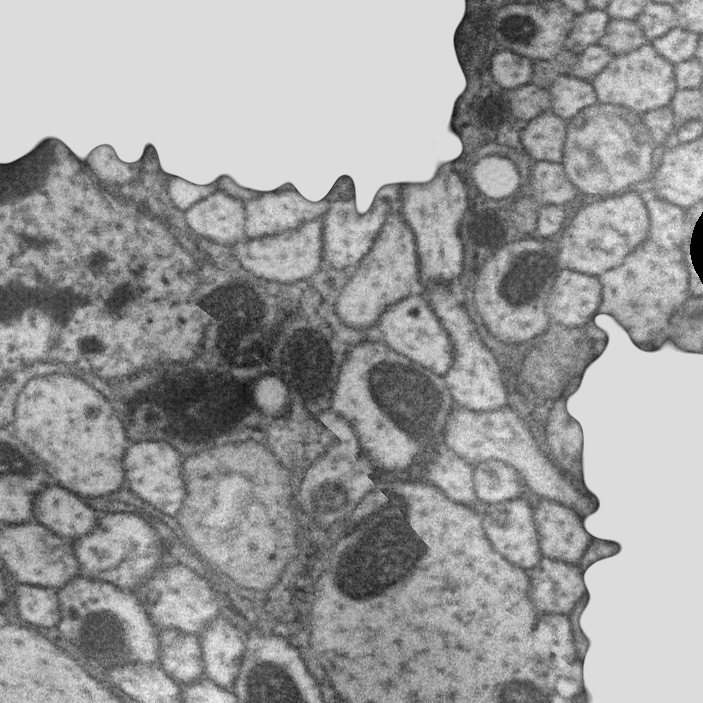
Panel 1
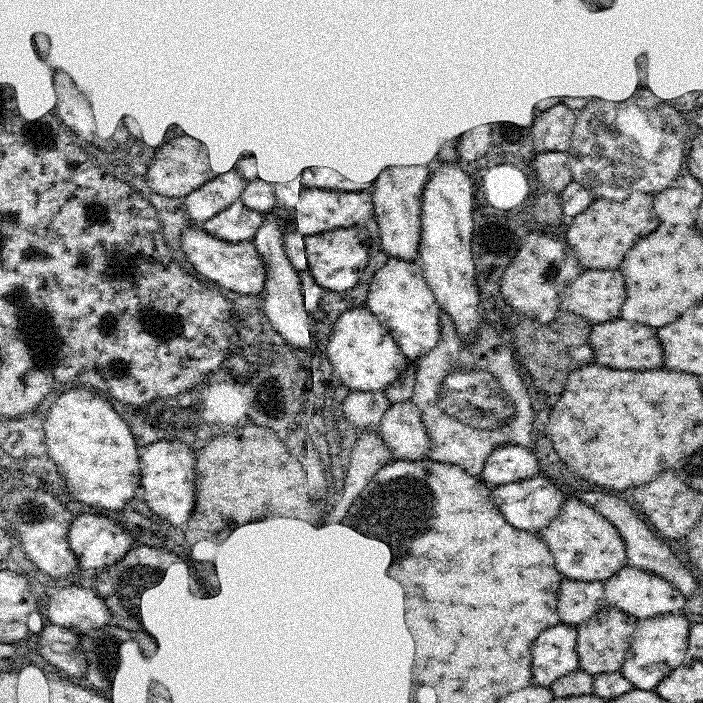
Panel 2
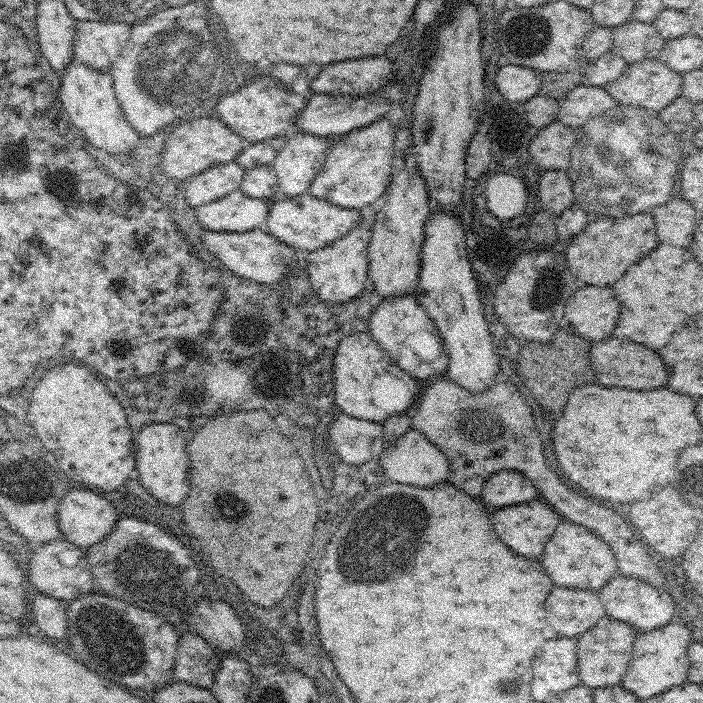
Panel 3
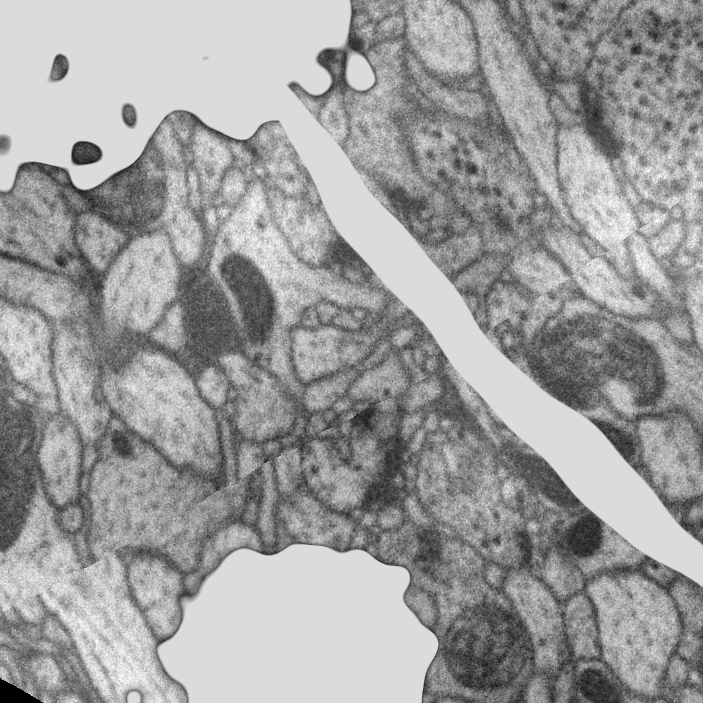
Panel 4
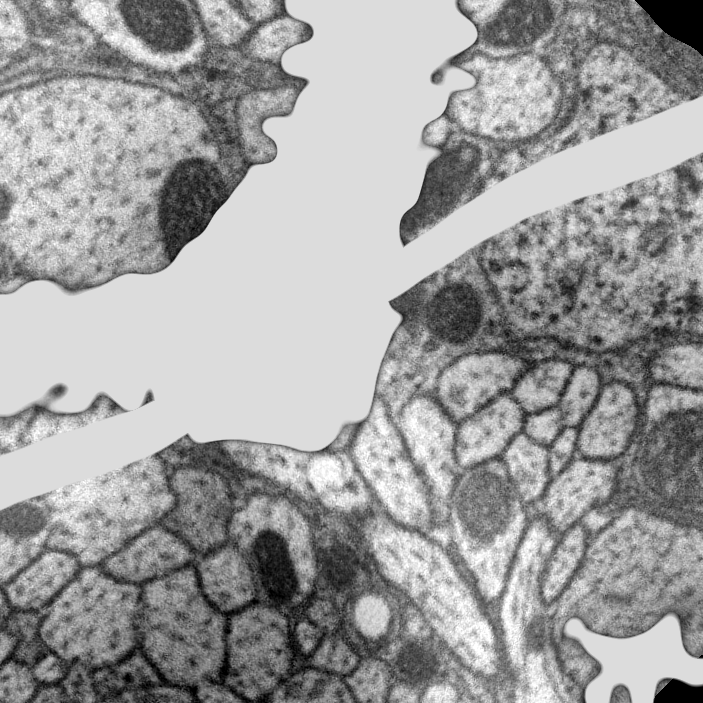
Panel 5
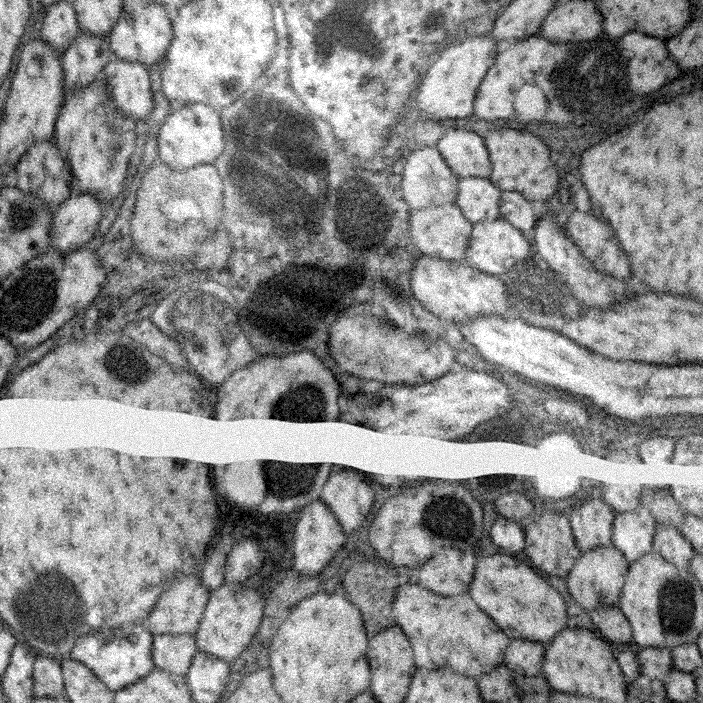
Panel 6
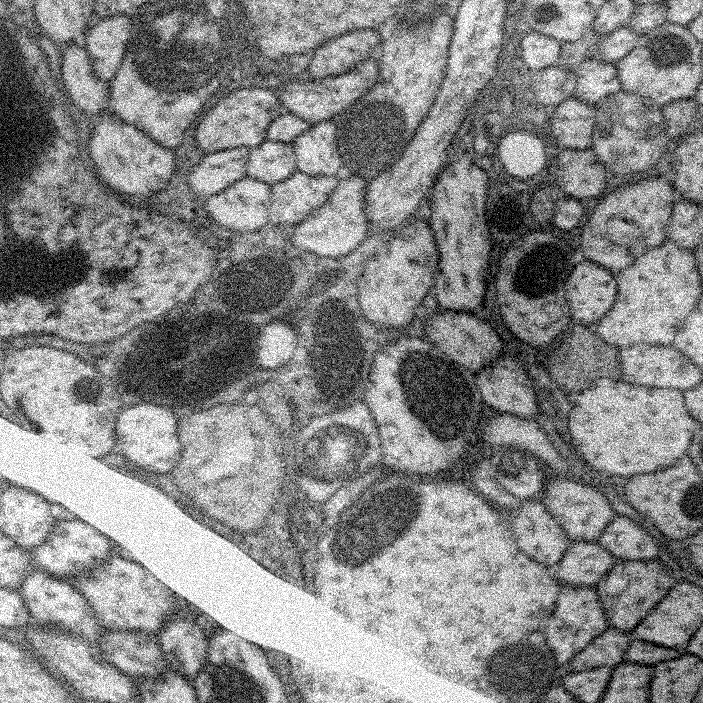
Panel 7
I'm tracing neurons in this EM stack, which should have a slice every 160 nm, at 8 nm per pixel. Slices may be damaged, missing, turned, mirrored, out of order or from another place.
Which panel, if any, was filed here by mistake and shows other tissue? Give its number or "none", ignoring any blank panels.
4

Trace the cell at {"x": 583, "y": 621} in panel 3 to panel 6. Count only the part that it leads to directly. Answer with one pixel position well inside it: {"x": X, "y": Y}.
{"x": 174, "y": 655}

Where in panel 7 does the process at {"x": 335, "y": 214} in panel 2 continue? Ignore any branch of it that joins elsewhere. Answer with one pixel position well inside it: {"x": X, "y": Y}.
{"x": 292, "y": 201}

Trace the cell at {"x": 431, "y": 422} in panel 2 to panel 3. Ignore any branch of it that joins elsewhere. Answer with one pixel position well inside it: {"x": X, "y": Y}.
{"x": 483, "y": 432}

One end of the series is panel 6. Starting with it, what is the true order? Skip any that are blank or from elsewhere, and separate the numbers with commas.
6, 7, 1, 5, 3, 2

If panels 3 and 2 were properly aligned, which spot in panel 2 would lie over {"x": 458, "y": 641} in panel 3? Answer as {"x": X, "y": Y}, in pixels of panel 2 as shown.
{"x": 460, "y": 623}

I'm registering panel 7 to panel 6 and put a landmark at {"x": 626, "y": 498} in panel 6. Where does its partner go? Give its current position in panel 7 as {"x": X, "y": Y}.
{"x": 561, "y": 85}

